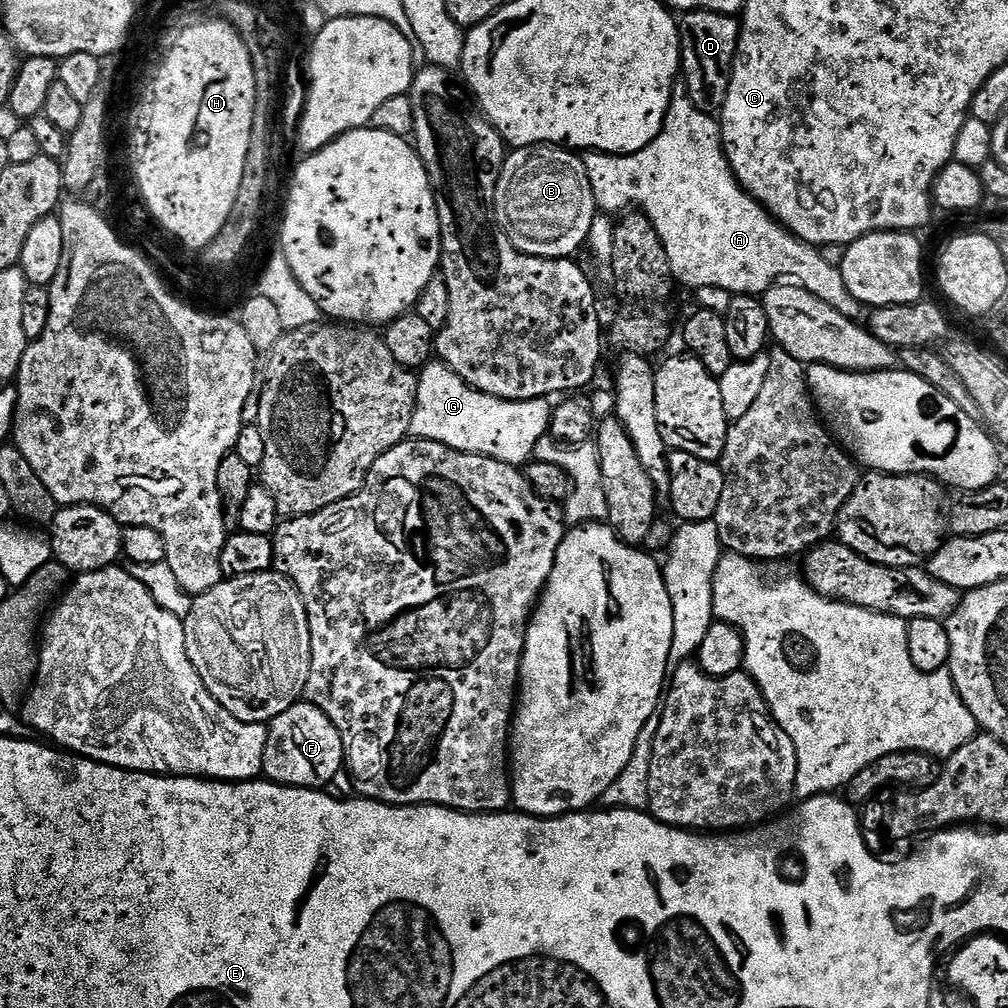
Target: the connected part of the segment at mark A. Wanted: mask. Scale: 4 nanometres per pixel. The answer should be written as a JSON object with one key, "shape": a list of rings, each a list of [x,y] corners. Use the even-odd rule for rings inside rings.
{"shape":[[[677,86],[672,90],[672,101],[668,107],[668,113],[664,119],[664,125],[660,133],[654,138],[654,142],[650,142],[650,146],[646,146],[637,152],[627,154],[609,154],[606,152],[588,152],[583,157],[586,166],[586,174],[590,178],[590,186],[594,190],[594,198],[596,199],[596,207],[601,213],[615,214],[623,213],[625,210],[636,209],[643,212],[644,216],[650,220],[654,226],[654,230],[658,232],[658,238],[662,238],[662,246],[666,250],[666,258],[668,266],[672,270],[673,277],[677,281],[680,280],[688,288],[721,288],[727,294],[743,294],[745,296],[756,296],[762,294],[773,284],[777,282],[791,282],[793,284],[801,284],[806,290],[810,290],[810,294],[814,294],[814,298],[822,298],[822,302],[826,302],[826,306],[834,306],[834,310],[838,310],[838,314],[842,314],[848,320],[859,321],[865,315],[865,305],[859,304],[854,298],[854,294],[850,294],[850,290],[846,286],[846,282],[842,278],[839,267],[835,263],[831,264],[826,257],[823,256],[819,247],[811,244],[805,244],[804,241],[792,235],[787,228],[781,226],[777,221],[773,220],[747,192],[741,188],[736,176],[732,172],[732,168],[728,164],[728,159],[724,153],[724,143],[720,140],[720,121],[715,115],[698,110],[698,106],[694,106],[694,102],[688,97],[687,91],[683,87]]]}

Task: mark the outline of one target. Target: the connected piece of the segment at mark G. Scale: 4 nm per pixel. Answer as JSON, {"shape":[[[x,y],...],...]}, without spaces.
{"shape":[[[432,360],[417,377],[416,406],[409,435],[413,439],[436,441],[459,452],[478,453],[522,466],[533,457],[541,438],[549,433],[552,409],[550,406],[546,414],[540,414],[540,398],[511,401],[482,394],[444,363]]]}

